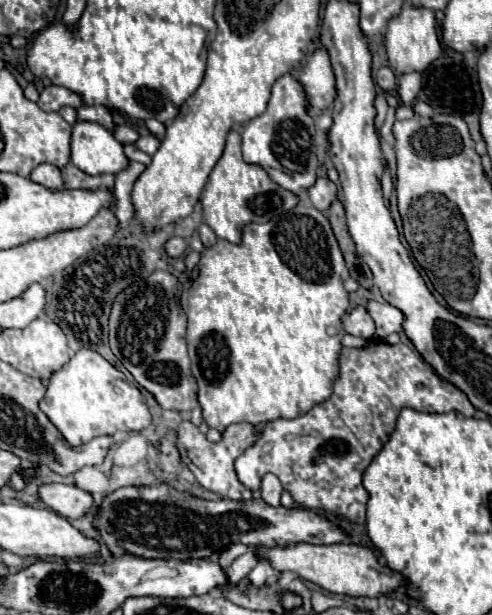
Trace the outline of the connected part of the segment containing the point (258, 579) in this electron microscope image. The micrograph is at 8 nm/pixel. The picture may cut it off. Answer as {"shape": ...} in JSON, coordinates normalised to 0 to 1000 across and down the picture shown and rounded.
{"shape":[[[528,911],[520,917],[520,924],[504,933],[504,946],[508,953],[520,953],[520,956],[533,956],[549,940],[561,937],[561,927],[541,914],[541,911]]]}

